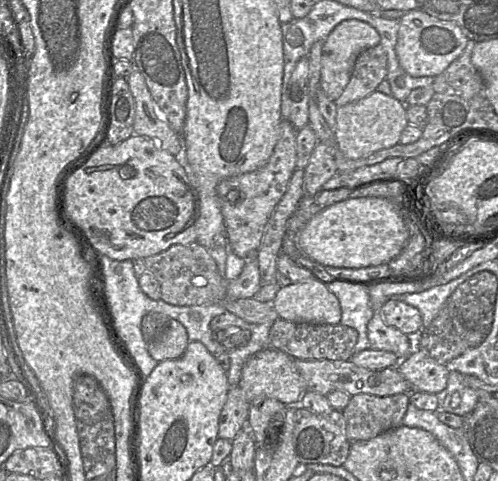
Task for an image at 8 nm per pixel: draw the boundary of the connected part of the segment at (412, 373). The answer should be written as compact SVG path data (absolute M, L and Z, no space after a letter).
M414 348L412 353L400 360L395 367L397 367L403 377L409 381L415 391L438 394L447 386L448 374L450 371L448 366L439 364L422 349Z

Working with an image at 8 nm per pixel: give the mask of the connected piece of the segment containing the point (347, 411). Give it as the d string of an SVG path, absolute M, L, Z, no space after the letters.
M409 394L351 396L342 410L348 440L351 444L371 440L402 425L409 403Z

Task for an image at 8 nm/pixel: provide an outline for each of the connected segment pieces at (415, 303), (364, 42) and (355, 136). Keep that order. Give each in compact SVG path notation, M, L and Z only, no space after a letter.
M476 271L465 278L465 275L463 275L461 278L460 276L441 285L434 286L432 288L429 288L422 292L415 292L415 293L409 293L409 294L402 294L399 296L393 296L391 299L398 299L401 301L404 301L405 303L417 308L422 316L423 319L423 327L428 327L430 323L433 321L433 319L437 316L443 305L446 303L450 295L456 290L456 288L468 280L470 277L475 275L476 273L479 273L479 271Z
M350 19L340 22L325 38L322 46L320 89L335 102L348 84L357 57L380 43L380 35L368 23Z
M374 91L358 101L338 107L336 145L347 158L360 159L398 144L407 125L406 105L393 96Z

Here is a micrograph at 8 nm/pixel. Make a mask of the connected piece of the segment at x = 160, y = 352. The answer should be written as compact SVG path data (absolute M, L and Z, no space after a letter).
M170 319L164 330L148 342L150 356L157 362L180 358L189 343L185 327L177 320Z

